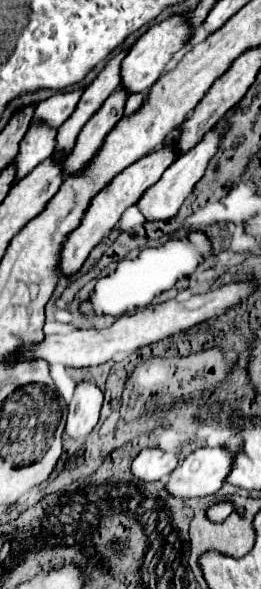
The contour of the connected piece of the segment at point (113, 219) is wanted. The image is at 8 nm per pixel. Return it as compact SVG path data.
M164 146L158 152L148 154L148 156L140 158L138 162L134 162L132 166L128 166L126 170L122 170L108 186L104 186L104 190L100 190L100 194L96 194L96 198L92 198L88 210L84 212L84 218L82 218L80 226L72 234L68 234L68 238L64 240L64 254L60 256L60 274L62 276L74 276L82 268L82 264L88 258L90 250L104 238L106 232L110 232L118 224L122 212L126 208L134 206L140 200L140 196L160 180L164 170L174 160L176 160L176 152L170 146Z

